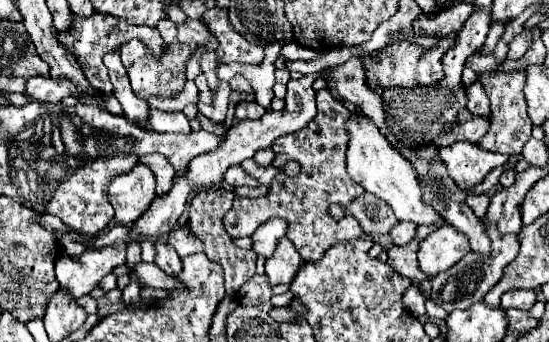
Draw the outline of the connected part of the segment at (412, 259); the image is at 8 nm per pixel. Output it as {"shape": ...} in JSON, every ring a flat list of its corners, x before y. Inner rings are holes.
{"shape":[[441,224,436,226,421,225,417,228,416,237,410,244,406,244,406,246,392,246,388,250,388,266,392,266,392,270,396,270,400,276,410,278,412,282,424,280,426,276,418,270,417,253,419,243,440,226]]}

